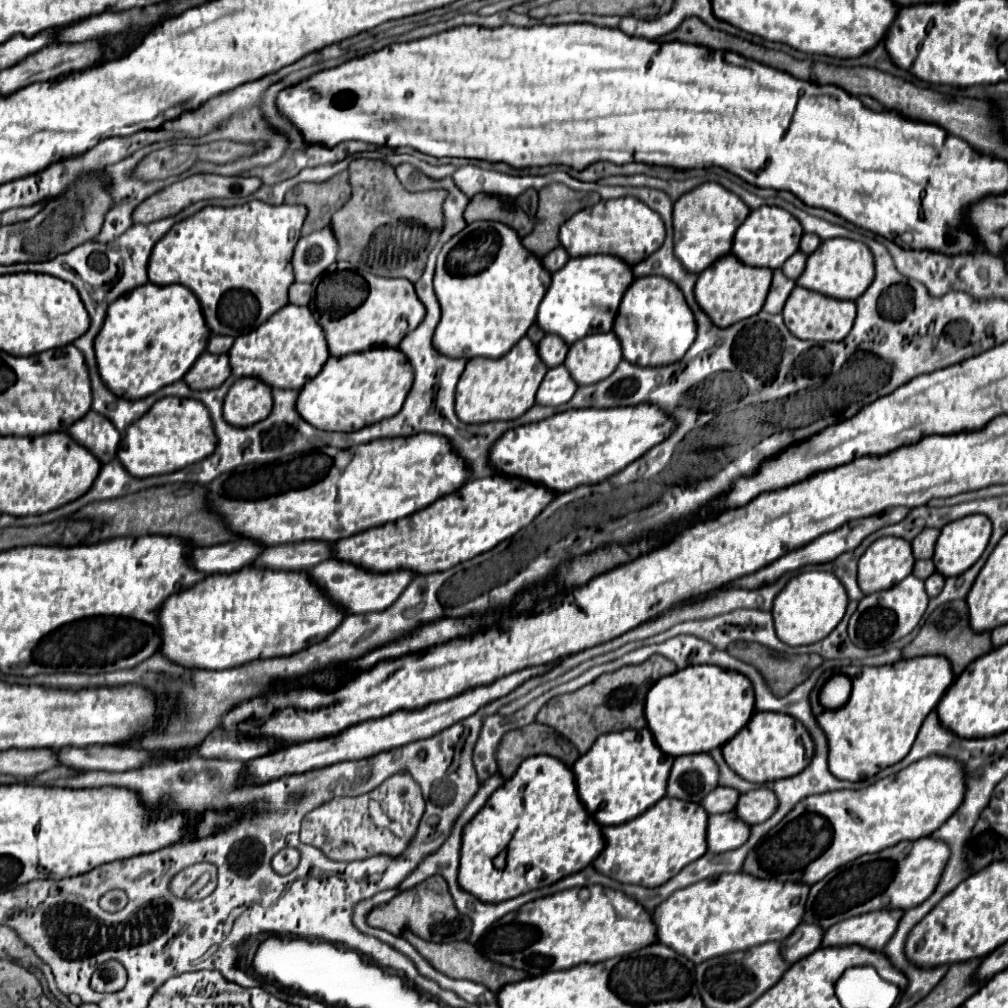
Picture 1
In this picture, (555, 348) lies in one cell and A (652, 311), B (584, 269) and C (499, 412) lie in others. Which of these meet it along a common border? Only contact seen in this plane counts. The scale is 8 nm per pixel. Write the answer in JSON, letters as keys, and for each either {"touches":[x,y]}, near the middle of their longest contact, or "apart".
{"A":"apart","B":{"touches":[559,337]},"C":{"touches":[540,359]}}

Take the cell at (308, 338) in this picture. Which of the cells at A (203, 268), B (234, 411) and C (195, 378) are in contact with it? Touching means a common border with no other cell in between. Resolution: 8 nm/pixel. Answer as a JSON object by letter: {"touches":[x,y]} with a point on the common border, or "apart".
{"A":{"touches":[263,322]},"B":{"touches":[255,378]},"C":{"touches":[229,365]}}

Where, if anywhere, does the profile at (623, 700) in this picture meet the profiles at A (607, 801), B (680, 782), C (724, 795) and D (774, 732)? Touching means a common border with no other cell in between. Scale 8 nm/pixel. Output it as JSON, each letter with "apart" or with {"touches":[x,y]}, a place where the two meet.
{"A":{"touches":[609,732]},"B":"apart","C":"apart","D":"apart"}

